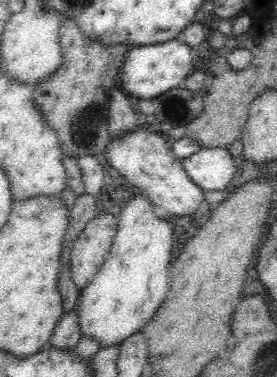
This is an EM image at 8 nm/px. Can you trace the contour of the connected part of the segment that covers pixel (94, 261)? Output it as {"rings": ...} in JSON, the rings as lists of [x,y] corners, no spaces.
{"rings":[[[105,211],[98,212],[98,216],[88,222],[76,238],[75,244],[73,245],[73,254],[70,259],[70,266],[72,268],[72,281],[80,290],[94,279],[94,276],[98,273],[98,269],[104,263],[115,238],[118,221],[119,215]]]}

